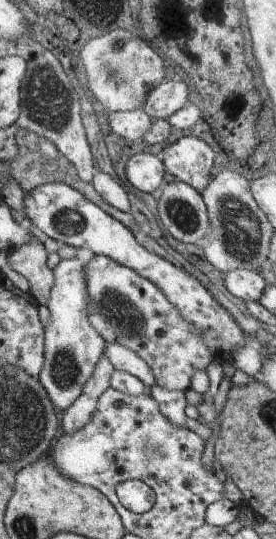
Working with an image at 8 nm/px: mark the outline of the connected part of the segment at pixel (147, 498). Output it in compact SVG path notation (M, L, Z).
M127 480L117 485L121 505L136 514L149 511L156 502L155 492L143 480Z

